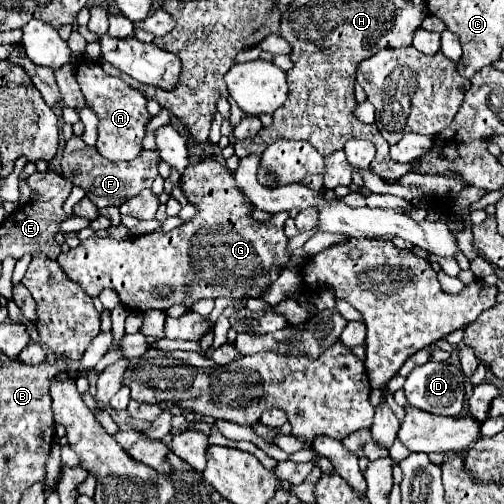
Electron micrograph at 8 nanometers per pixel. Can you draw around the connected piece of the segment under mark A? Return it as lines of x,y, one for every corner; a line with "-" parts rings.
87,56
79,58
75,76
85,98
85,106
89,106
99,118
99,140
95,146
99,154
115,162
137,158
137,154
141,154
141,140
145,136
145,124
151,120
145,108
147,100
137,90
127,86
121,78
107,76
101,70
101,64
95,60
89,60

